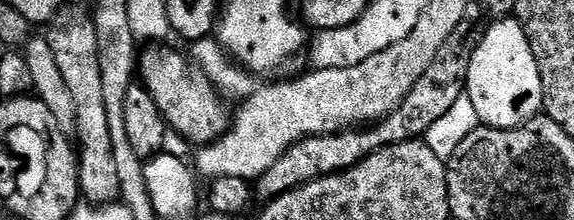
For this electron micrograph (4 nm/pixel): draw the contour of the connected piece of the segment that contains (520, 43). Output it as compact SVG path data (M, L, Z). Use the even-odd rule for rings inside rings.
M499 18L474 45L467 67L465 95L473 102L480 125L488 128L516 128L544 111L543 83L533 50L519 21Z

